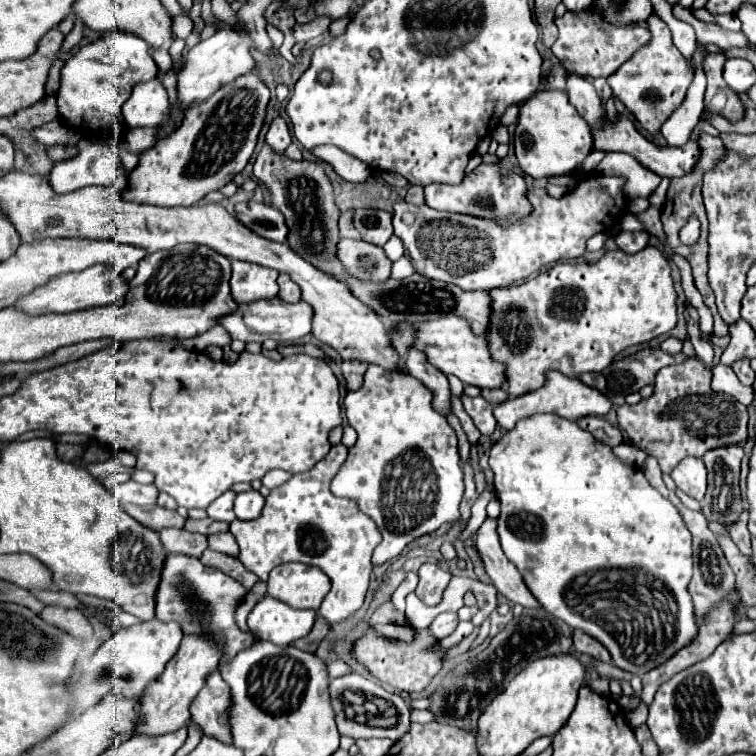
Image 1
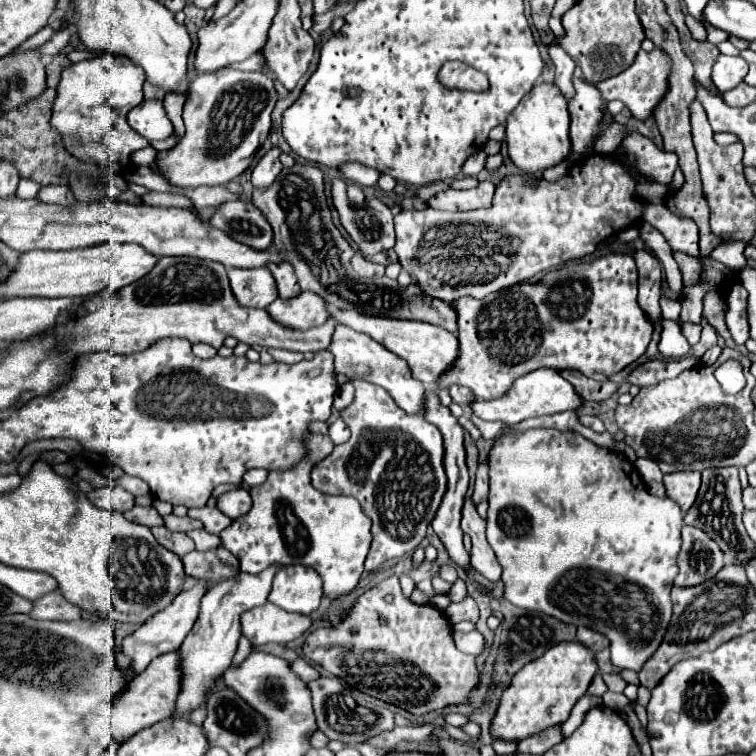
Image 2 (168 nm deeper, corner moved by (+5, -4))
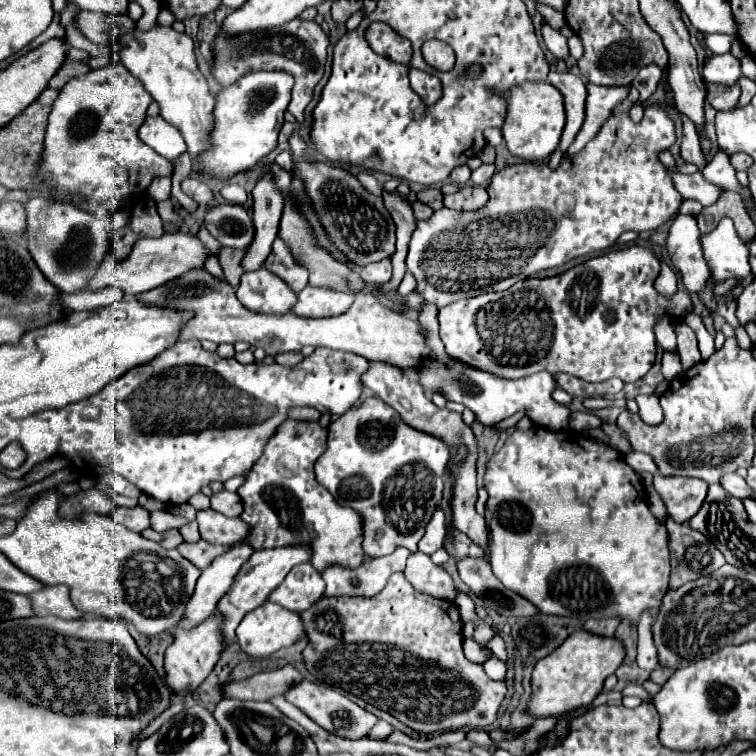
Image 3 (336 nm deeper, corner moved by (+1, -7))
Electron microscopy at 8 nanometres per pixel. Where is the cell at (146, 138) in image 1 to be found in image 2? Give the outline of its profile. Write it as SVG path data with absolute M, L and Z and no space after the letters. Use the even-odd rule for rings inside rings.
M148 145L148 147L144 147L144 149L140 149L140 151L136 151L134 155L132 155L132 163L136 163L136 165L154 165L154 157L156 157L156 149L152 147L152 145Z

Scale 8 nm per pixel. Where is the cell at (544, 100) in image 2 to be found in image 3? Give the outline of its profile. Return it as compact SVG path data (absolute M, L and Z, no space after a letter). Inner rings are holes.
M540 80L540 82L524 82L520 86L514 86L504 94L504 100L508 108L506 108L506 120L500 130L508 150L514 156L528 162L546 160L558 148L562 128L566 124L562 94L552 84Z

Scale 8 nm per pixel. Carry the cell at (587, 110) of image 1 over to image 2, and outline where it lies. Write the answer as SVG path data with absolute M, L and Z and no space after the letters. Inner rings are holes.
M556 43L548 45L548 53L550 53L550 59L554 61L556 65L556 85L558 89L564 93L566 101L572 101L574 97L574 85L572 85L572 75L574 75L574 61L568 57L568 53L564 53L564 49L560 49Z

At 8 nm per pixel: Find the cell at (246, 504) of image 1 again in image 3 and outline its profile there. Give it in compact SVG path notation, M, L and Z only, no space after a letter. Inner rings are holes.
M218 492L218 494L212 494L210 496L210 502L212 502L212 510L216 512L222 512L224 516L240 516L242 512L242 502L240 502L240 496L236 492Z

